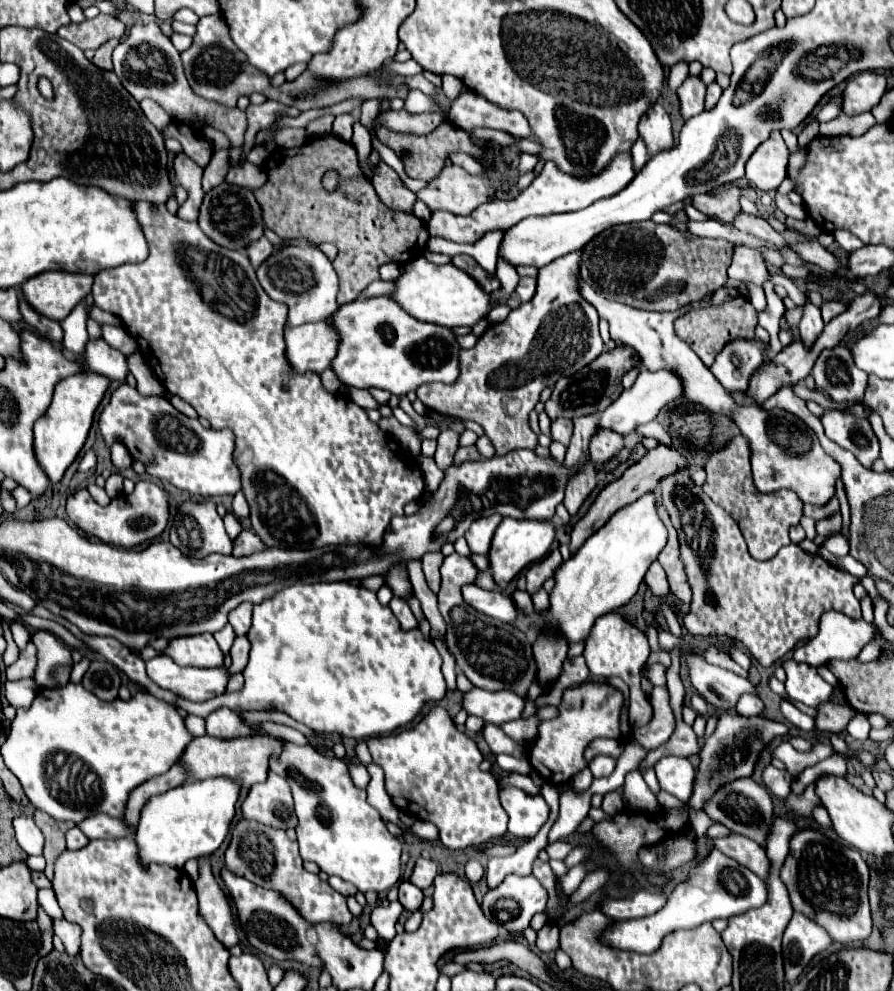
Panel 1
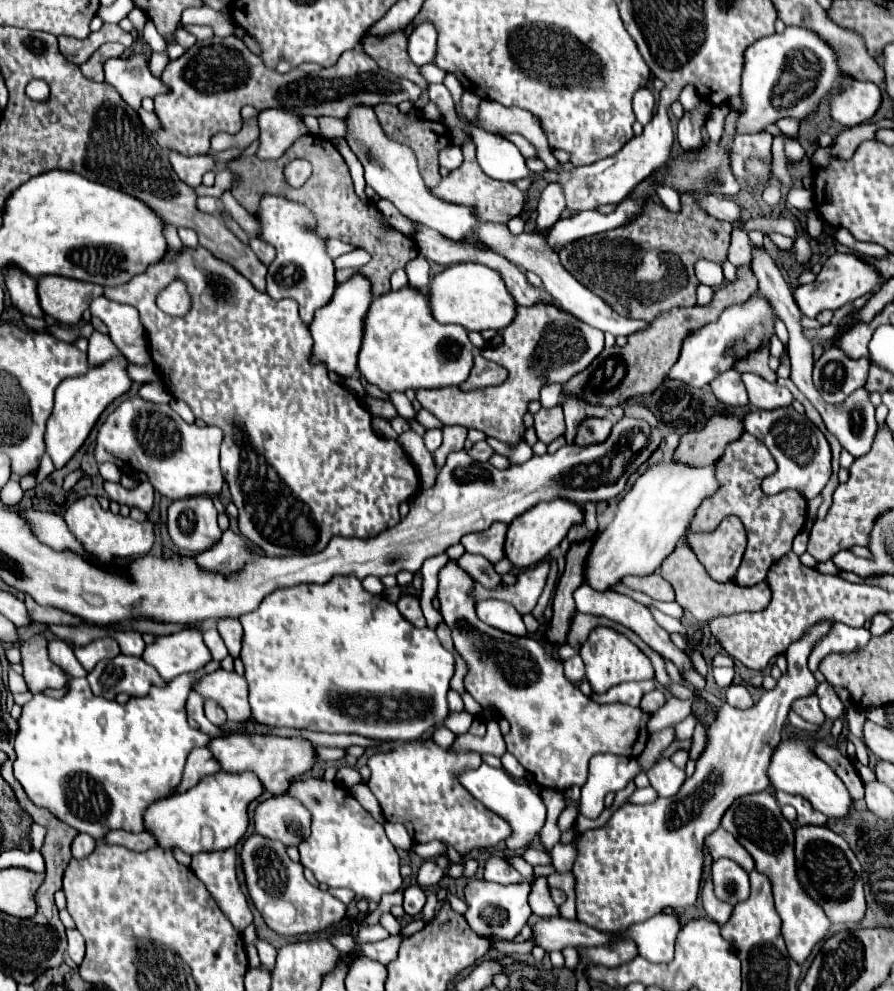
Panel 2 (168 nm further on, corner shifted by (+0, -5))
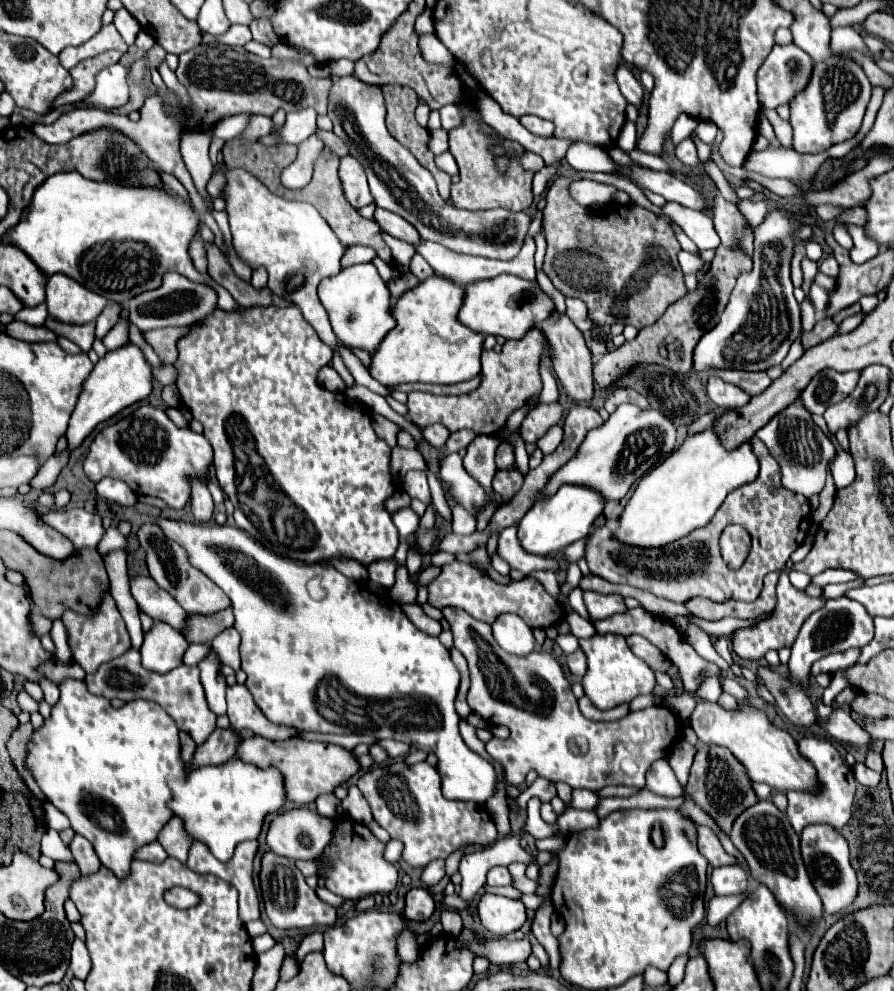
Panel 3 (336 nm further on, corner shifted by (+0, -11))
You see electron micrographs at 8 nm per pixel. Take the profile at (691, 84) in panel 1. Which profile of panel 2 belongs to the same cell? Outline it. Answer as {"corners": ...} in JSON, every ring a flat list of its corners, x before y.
{"corners":[[699,102,697,112,693,114,685,114,679,120,677,126,677,140,681,144,681,148,685,152,693,152,693,150,701,150,703,148,703,140,701,140,701,124,705,122,705,112,709,112,711,106,705,102]]}

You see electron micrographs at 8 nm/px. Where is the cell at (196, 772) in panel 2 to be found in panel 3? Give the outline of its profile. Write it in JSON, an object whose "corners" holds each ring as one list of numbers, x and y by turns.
{"corners":[[231,728,227,730,215,730,203,744,197,746,195,756,189,764,189,772,201,768,201,766,221,766,227,764,235,756,237,738]]}

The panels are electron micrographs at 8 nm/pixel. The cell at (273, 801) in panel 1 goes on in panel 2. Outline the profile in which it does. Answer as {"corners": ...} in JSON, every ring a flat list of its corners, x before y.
{"corners":[[289,794,273,796,257,806,255,830,269,840,283,842,285,846,299,846,305,838,309,838,311,814]]}

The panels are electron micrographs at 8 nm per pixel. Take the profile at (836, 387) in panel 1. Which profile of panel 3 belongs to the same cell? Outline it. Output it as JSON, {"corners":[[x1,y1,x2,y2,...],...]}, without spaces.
{"corners":[[821,370,803,390,801,398,809,412,823,414,831,404,837,404,849,396,859,382,859,372]]}

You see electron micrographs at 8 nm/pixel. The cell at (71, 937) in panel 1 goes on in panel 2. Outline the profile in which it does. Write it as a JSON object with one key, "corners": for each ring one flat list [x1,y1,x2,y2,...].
{"corners":[[67,930,67,942,69,942,69,958,75,962,75,964,81,964,83,962,83,956,85,956,85,940,81,936,79,930]]}

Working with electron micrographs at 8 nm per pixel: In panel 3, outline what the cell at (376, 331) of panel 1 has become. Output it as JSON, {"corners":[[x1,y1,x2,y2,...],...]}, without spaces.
{"corners":[[431,276,419,282,415,288,409,288,391,308,391,314,397,324,393,330,387,332,387,336,375,350,369,364,369,374,383,386,397,386,397,384,409,384,409,382,457,384,477,376,481,372,479,356,483,346,483,334,471,332,467,326,457,322,457,310,461,302,463,302,463,288,439,276]]}

